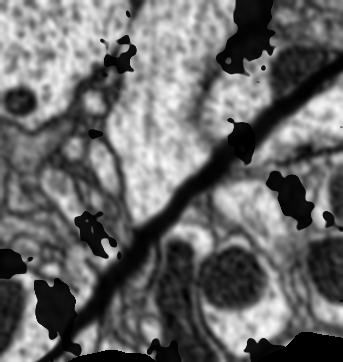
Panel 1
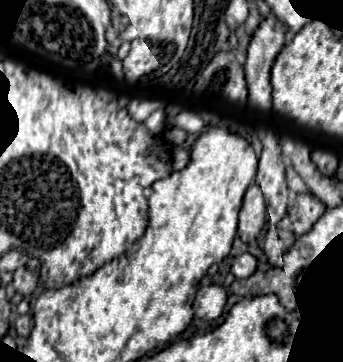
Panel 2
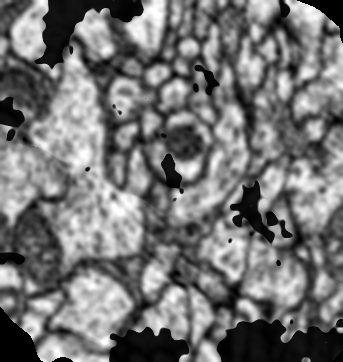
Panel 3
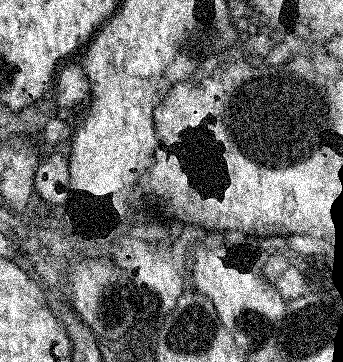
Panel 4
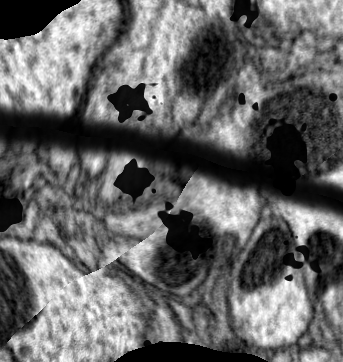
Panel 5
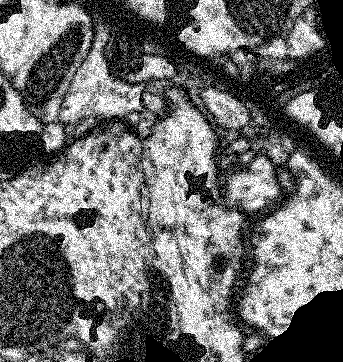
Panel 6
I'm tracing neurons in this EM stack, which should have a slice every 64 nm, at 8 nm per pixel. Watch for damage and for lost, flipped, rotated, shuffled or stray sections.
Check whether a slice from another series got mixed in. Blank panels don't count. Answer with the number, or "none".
3

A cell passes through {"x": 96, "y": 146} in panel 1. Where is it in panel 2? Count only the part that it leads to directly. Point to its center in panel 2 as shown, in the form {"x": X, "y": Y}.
{"x": 253, "y": 210}

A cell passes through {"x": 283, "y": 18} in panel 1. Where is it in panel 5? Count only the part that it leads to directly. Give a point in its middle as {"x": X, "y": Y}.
{"x": 274, "y": 59}

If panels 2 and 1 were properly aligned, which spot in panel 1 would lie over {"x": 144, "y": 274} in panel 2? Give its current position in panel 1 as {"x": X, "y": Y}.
{"x": 173, "y": 76}

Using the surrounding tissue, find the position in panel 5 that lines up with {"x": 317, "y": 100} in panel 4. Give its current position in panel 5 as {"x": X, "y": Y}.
{"x": 323, "y": 113}

